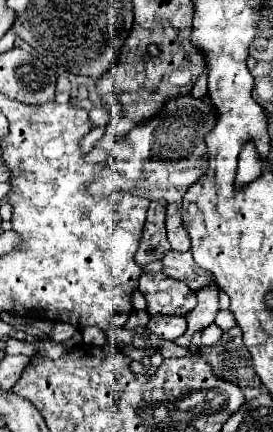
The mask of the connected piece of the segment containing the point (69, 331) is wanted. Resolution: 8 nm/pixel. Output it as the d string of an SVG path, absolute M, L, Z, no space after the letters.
M56 321L51 335L51 340L55 342L65 342L66 339L70 339L77 332L77 328L71 324Z

